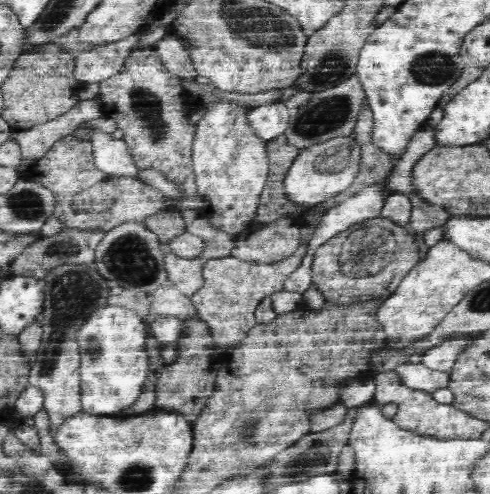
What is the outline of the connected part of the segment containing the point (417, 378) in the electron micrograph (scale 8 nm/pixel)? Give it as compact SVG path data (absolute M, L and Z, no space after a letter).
M416 361L404 364L396 371L404 377L406 385L432 392L439 388L446 388L452 382L452 371L430 370Z

